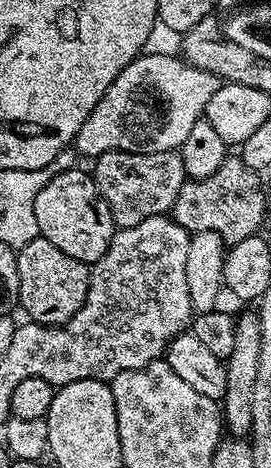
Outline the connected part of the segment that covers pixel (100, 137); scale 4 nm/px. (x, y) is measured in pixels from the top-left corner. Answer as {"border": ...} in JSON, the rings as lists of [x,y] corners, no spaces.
{"border":[[[140,53],[137,59],[103,92],[99,104],[83,120],[75,139],[75,150],[88,160],[95,160],[103,152],[126,150],[140,154],[154,154],[168,150],[180,151],[187,132],[195,125],[207,108],[207,100],[223,85],[203,68],[195,68],[184,57],[173,55],[147,55]]]}

